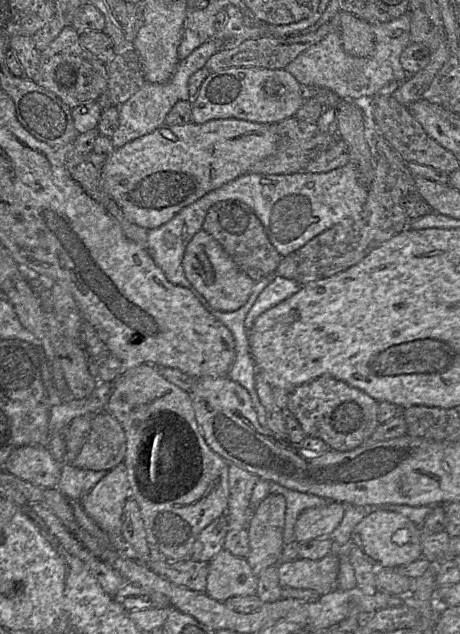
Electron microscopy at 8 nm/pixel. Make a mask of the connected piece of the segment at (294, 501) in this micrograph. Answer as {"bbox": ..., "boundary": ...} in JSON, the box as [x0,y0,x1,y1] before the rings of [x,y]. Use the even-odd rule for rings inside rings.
{"bbox":[270,481,333,545],"boundary":[[[270,481],[270,494],[280,494],[286,500],[286,515],[283,531],[284,545],[294,540],[294,527],[299,515],[307,508],[321,507],[333,502],[325,497],[286,488],[276,482]]]}

